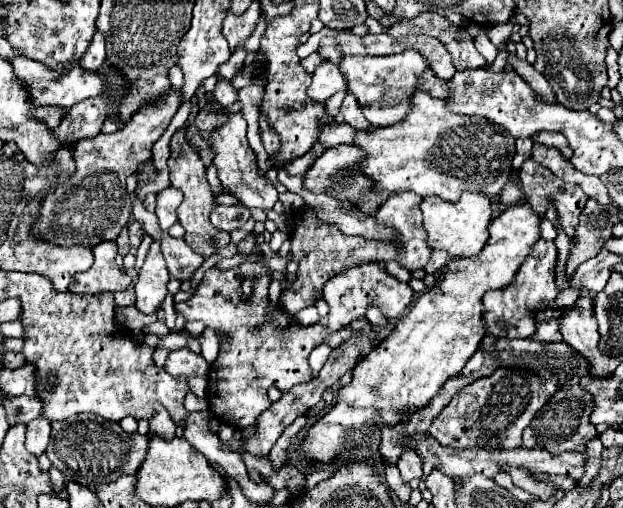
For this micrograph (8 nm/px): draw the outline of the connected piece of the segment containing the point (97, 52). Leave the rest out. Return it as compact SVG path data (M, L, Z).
M95 33L93 41L79 65L83 67L83 71L99 71L103 63L105 63L105 41L103 41L101 33Z

